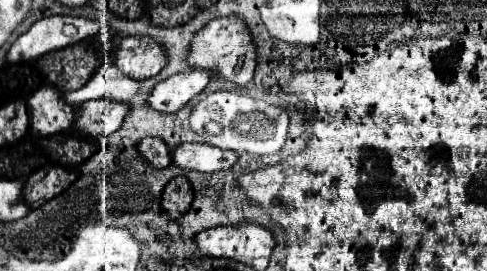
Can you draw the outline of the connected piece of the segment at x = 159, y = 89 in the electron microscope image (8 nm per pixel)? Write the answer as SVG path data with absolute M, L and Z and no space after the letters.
M186 71L176 73L164 81L160 81L150 93L148 93L148 107L158 113L176 113L180 107L184 107L194 95L198 95L210 81L210 73L202 71Z

